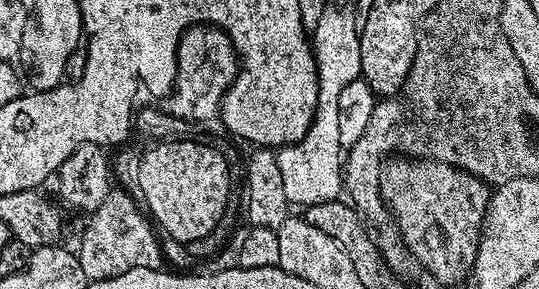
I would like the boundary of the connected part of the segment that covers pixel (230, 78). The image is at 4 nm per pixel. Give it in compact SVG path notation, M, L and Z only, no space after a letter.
M211 25L188 28L181 35L176 50L176 77L172 90L163 98L163 110L177 119L210 125L214 133L225 132L220 119L220 105L239 71L239 55L227 34Z

